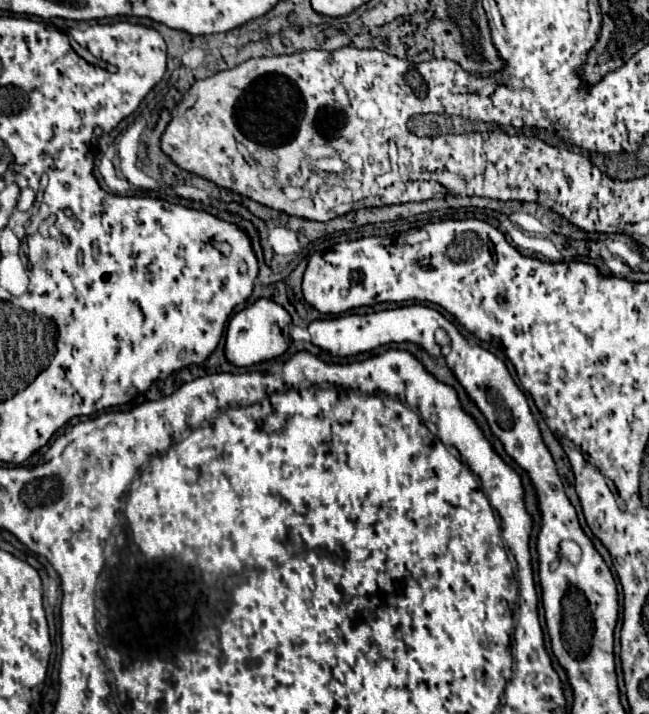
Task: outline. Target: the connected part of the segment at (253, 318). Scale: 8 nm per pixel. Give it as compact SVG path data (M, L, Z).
M258 299L254 305L238 311L230 319L226 331L226 359L238 367L248 367L278 357L278 331L290 323L292 319L284 307L270 299Z

